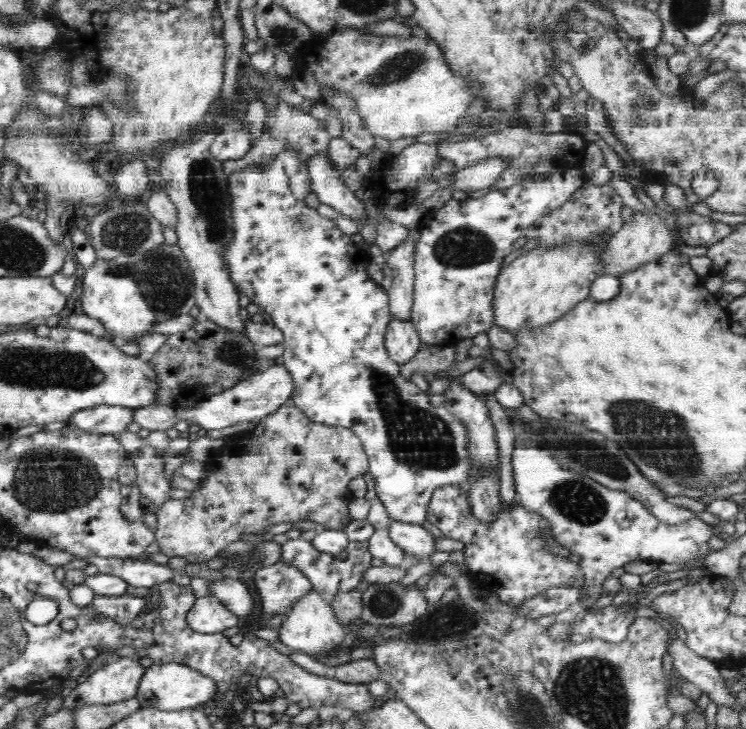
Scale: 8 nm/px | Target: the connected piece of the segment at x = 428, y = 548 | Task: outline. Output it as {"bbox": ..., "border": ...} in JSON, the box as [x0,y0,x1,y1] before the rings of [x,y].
{"bbox":[389,520,436,560],"border":[[[393,520],[389,526],[389,535],[405,553],[418,559],[428,560],[436,551],[436,538],[421,524]]]}

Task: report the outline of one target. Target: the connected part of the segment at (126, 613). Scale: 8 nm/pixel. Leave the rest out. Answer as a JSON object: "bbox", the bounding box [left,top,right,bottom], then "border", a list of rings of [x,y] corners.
{"bbox":[90,594,147,626],"border":[[[95,594],[90,606],[105,617],[124,626],[124,624],[130,624],[145,610],[147,601],[144,597],[138,598],[138,596],[130,594],[121,596],[99,596]]]}

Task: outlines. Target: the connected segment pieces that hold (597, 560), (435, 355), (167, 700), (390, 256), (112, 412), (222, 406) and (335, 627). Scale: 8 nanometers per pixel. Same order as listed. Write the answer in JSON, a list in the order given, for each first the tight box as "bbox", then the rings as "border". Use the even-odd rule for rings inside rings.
[{"bbox":[511,436,715,610],"border":[[[516,436],[511,463],[516,499],[522,502],[526,509],[536,511],[548,519],[554,529],[555,544],[559,542],[560,546],[580,557],[578,565],[581,566],[582,574],[585,575],[585,582],[582,586],[582,590],[585,592],[578,604],[583,610],[588,610],[587,607],[594,605],[605,594],[603,585],[605,580],[611,576],[612,571],[623,567],[628,562],[688,563],[690,560],[705,558],[713,552],[709,544],[710,540],[715,538],[712,536],[712,529],[709,524],[704,523],[698,517],[677,525],[663,523],[656,515],[650,513],[639,500],[632,498],[624,491],[606,488],[588,476],[560,466],[549,450],[544,450],[533,442],[524,442]]]},{"bbox":[400,343,455,380],"border":[[[441,343],[426,344],[401,366],[400,375],[405,380],[412,380],[416,374],[426,376],[448,371],[455,362],[455,354],[455,344],[446,346]]]},{"bbox":[136,662,219,712],"border":[[[179,662],[152,663],[144,672],[138,687],[138,694],[136,694],[141,708],[156,708],[167,712],[194,708],[198,704],[206,703],[217,697],[219,697],[218,684],[214,678],[200,673],[190,665]]]},{"bbox":[385,228,420,321],"border":[[[410,228],[407,239],[385,254],[385,262],[391,268],[391,276],[393,277],[392,285],[387,292],[390,320],[405,321],[410,319],[415,281],[414,252],[420,236],[420,228]]]},{"bbox":[66,405,134,434],"border":[[[98,405],[70,416],[66,424],[94,434],[120,434],[133,422],[134,409],[126,406]]]},{"bbox":[176,365,294,434],"border":[[[271,365],[268,370],[258,371],[258,374],[246,378],[228,390],[219,392],[204,402],[197,403],[192,408],[179,410],[176,408],[176,422],[185,420],[187,425],[196,423],[212,434],[222,430],[230,432],[252,423],[258,422],[264,416],[276,412],[282,405],[289,404],[293,393],[294,382],[284,365]]]},{"bbox":[279,590,347,659],"border":[[[313,590],[310,594],[302,594],[302,598],[292,604],[290,614],[287,614],[282,621],[282,626],[279,628],[279,642],[294,649],[294,652],[300,651],[313,659],[322,658],[334,652],[342,644],[347,633],[345,627],[338,623],[331,606],[332,603],[327,597],[318,591]]]}]

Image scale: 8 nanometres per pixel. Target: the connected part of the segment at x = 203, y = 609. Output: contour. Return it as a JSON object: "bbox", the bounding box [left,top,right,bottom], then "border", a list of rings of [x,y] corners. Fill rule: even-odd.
{"bbox":[186,596,240,634],"border":[[[213,596],[198,598],[186,617],[190,628],[202,634],[216,634],[240,625],[238,619],[221,600]]]}

